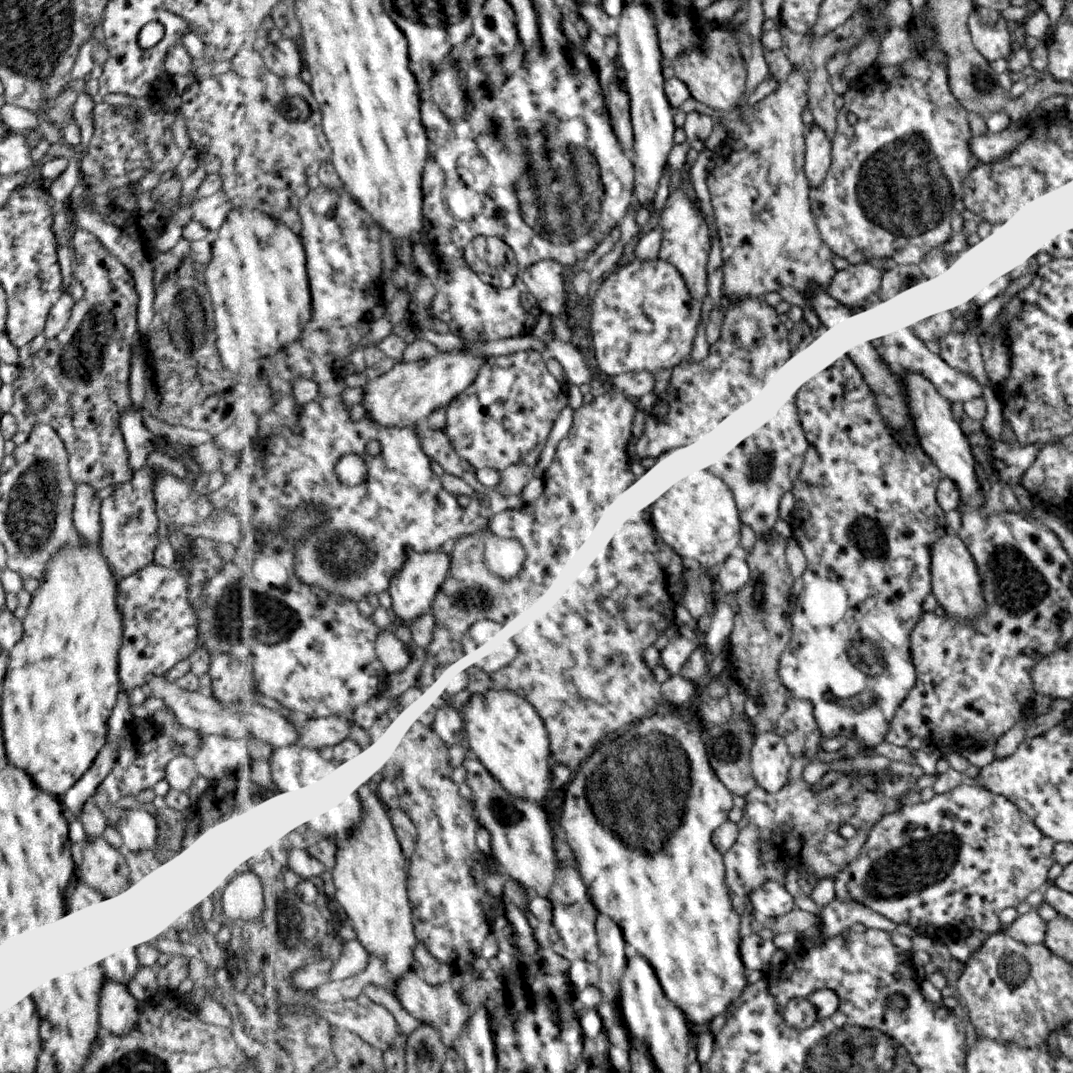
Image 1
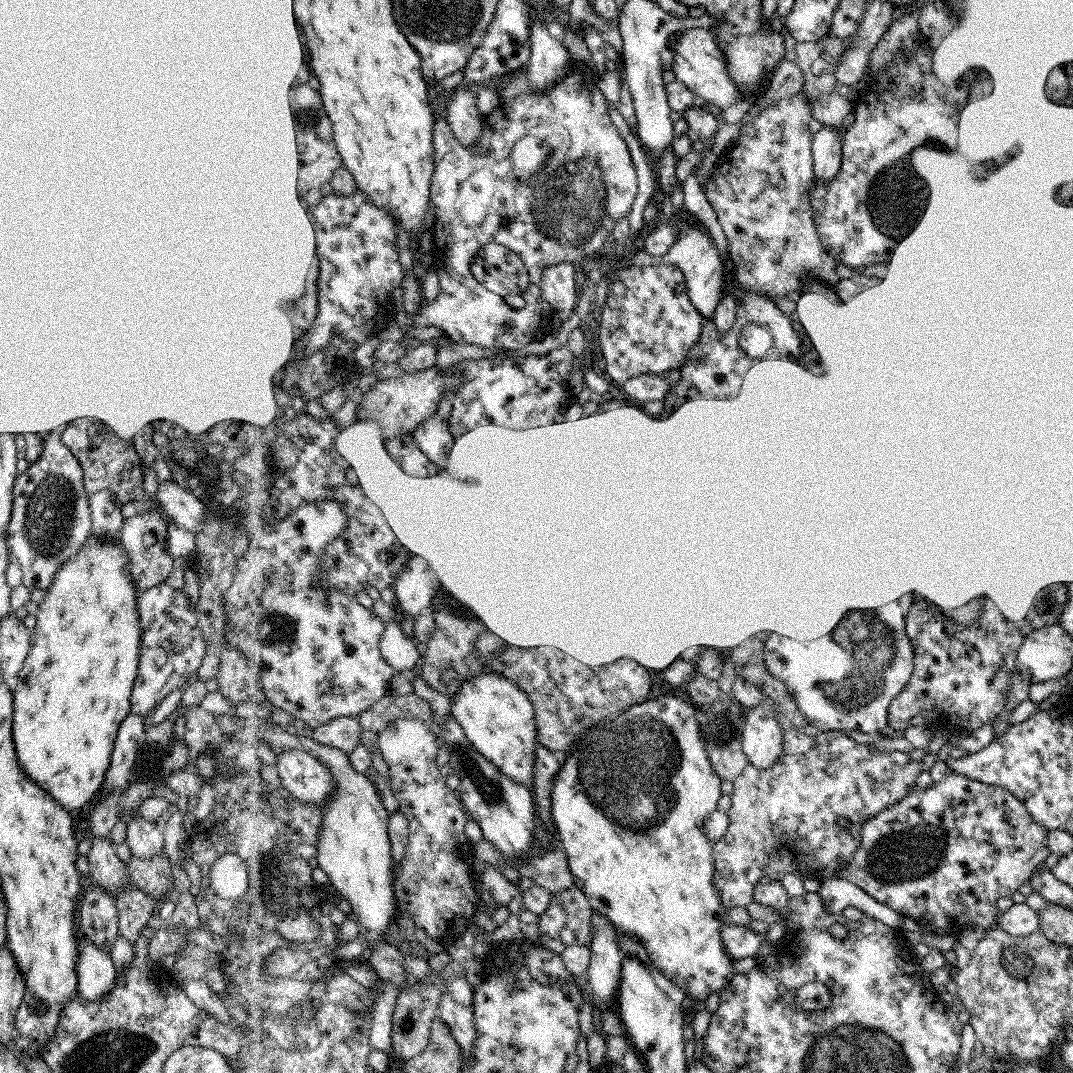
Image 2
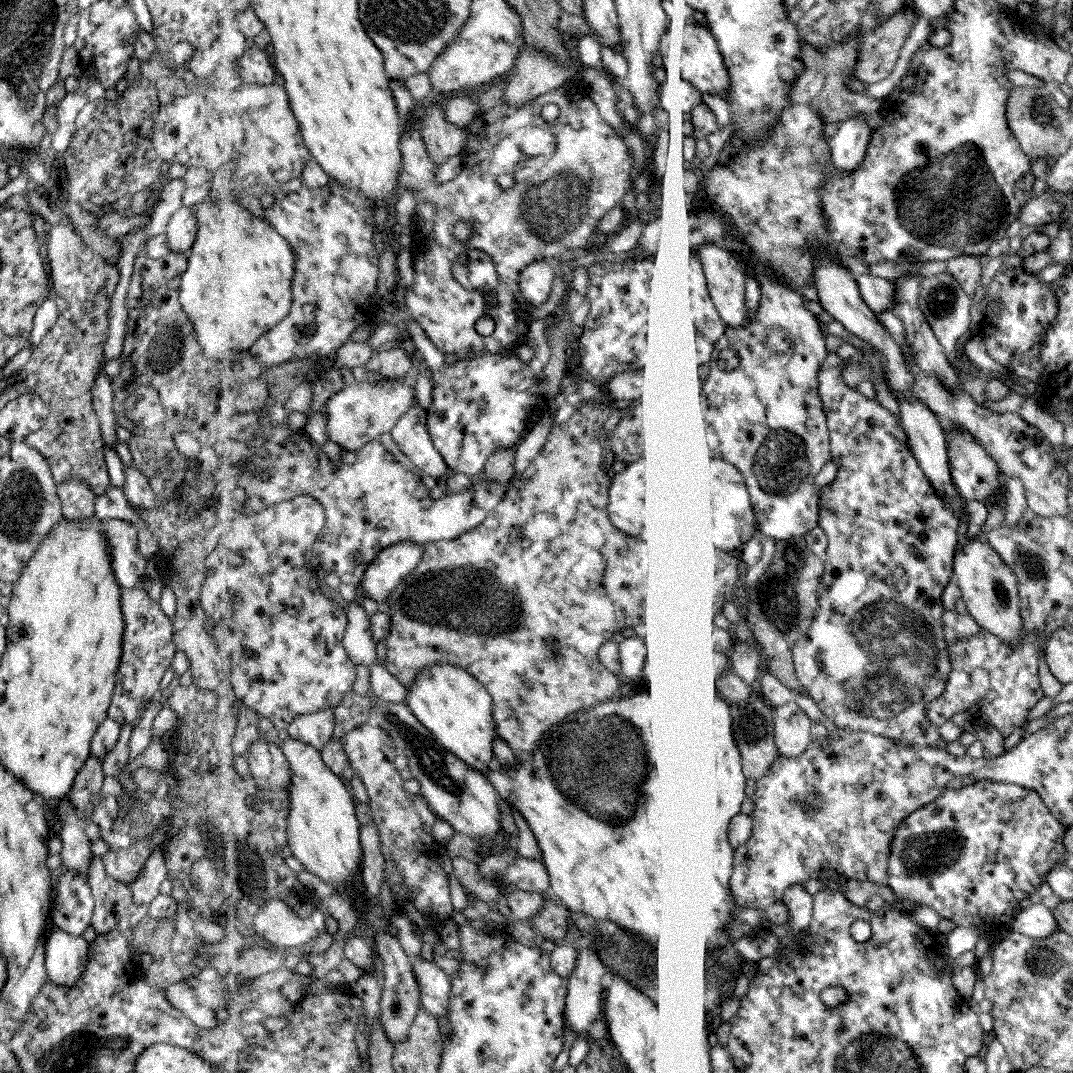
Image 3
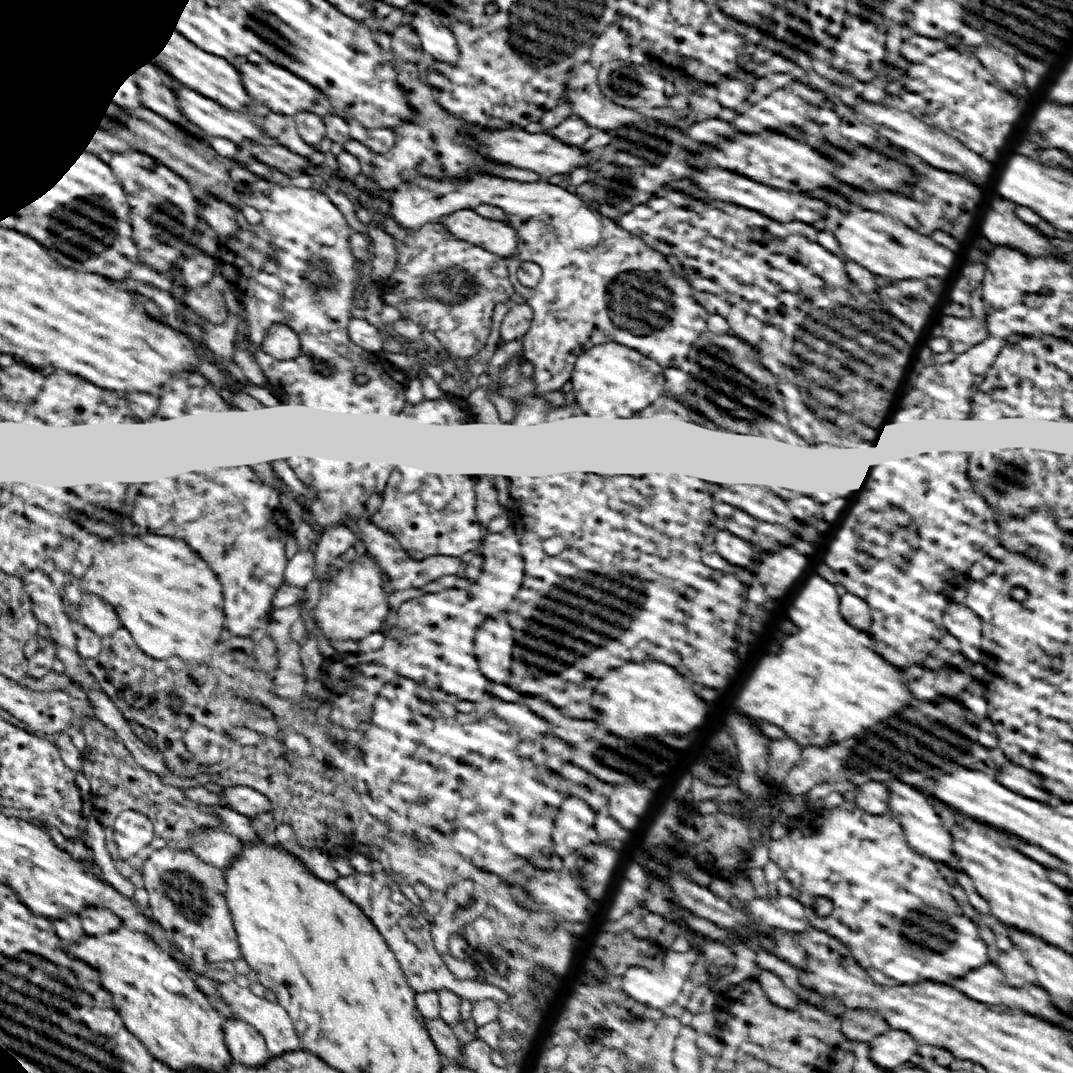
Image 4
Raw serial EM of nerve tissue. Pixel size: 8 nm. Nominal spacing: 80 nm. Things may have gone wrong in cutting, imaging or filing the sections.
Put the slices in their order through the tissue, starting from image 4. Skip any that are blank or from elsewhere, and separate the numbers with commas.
4, 3, 2, 1

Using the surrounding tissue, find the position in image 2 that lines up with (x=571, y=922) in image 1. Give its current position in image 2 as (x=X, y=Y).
(x=559, y=907)

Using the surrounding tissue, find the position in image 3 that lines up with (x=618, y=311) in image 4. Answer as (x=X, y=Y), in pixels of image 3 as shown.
(x=765, y=457)

